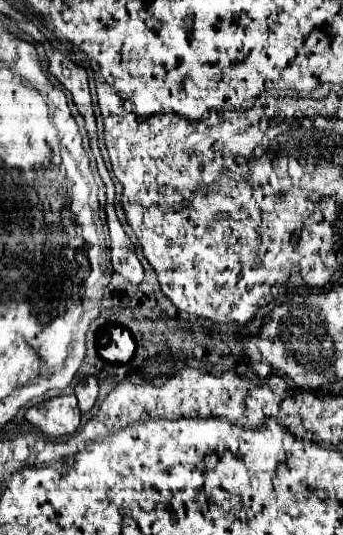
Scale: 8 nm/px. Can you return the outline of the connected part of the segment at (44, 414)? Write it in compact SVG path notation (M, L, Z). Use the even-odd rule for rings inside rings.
M59 396L41 406L33 406L25 416L33 426L37 426L43 434L57 438L65 434L73 434L81 422L81 412L77 406L77 398Z

